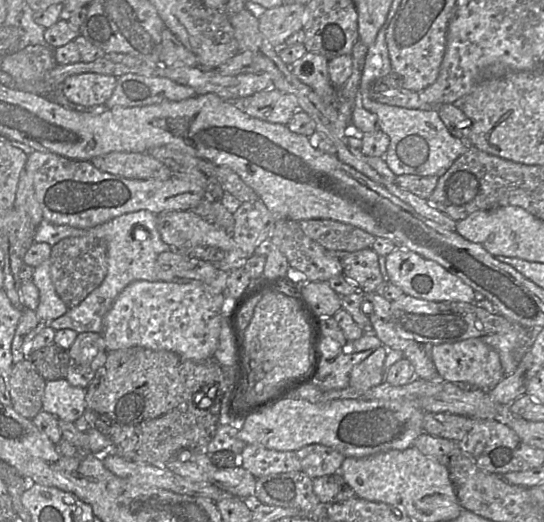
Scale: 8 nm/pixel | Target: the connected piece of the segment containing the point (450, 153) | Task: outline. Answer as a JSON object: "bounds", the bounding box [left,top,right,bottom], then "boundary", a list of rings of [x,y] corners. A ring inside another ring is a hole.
{"bounds":[357,25,469,176],"boundary":[[[385,25],[378,33],[376,42],[367,50],[365,67],[357,95],[358,105],[378,117],[379,130],[389,136],[389,147],[384,160],[389,169],[396,175],[442,176],[453,162],[466,152],[469,146],[453,136],[439,117],[437,110],[408,109],[387,105],[372,98],[376,81],[392,72],[385,40]]]}

